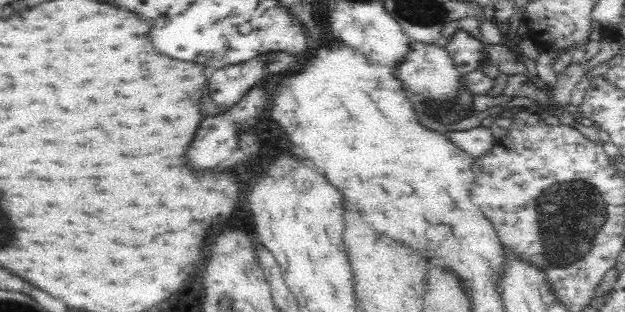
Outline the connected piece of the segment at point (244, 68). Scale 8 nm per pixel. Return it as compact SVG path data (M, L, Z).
M276 51L260 54L244 63L230 64L213 70L214 75L208 79L210 99L216 101L216 105L222 105L224 109L237 105L250 89L269 76L267 59L274 52Z

